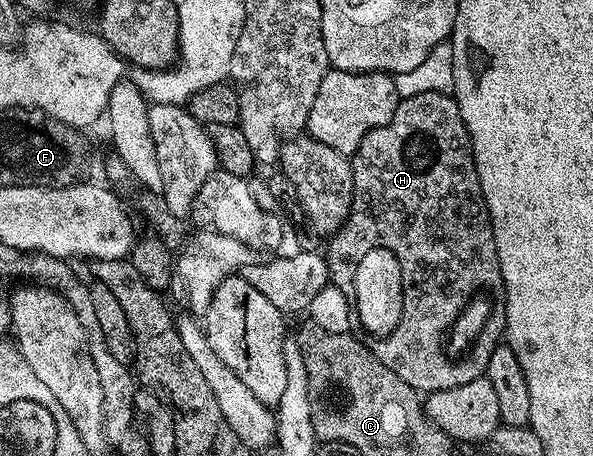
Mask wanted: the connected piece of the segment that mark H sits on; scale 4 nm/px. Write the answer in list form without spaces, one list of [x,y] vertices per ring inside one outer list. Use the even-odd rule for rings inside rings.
[[[428,92],[427,94],[415,94],[414,96],[406,96],[398,103],[395,114],[391,114],[391,122],[387,122],[383,126],[379,126],[375,130],[371,130],[363,138],[363,142],[359,142],[357,151],[351,157],[353,165],[353,205],[349,211],[349,217],[343,222],[343,226],[339,231],[331,237],[328,237],[327,244],[329,249],[324,249],[323,255],[325,261],[329,263],[329,279],[338,288],[343,290],[343,295],[347,297],[347,306],[351,306],[351,324],[358,333],[366,332],[363,343],[366,348],[372,352],[375,358],[379,358],[379,362],[383,362],[383,366],[387,366],[387,370],[391,370],[395,374],[399,374],[399,378],[403,378],[403,382],[407,382],[407,386],[411,386],[418,394],[421,394],[421,384],[423,382],[423,372],[419,370],[423,364],[415,364],[417,362],[417,354],[429,354],[429,350],[433,350],[433,324],[423,324],[425,312],[437,312],[437,310],[427,310],[425,304],[425,278],[427,278],[427,270],[437,270],[437,266],[467,266],[467,268],[447,268],[447,272],[451,274],[485,274],[487,282],[491,284],[505,284],[501,277],[501,267],[499,266],[499,258],[495,250],[495,242],[493,241],[493,226],[489,223],[489,211],[485,205],[485,195],[481,189],[479,182],[479,174],[477,167],[473,161],[473,147],[469,141],[469,131],[463,122],[463,114],[459,114],[459,106],[452,95],[447,92]],[[383,254],[395,254],[397,266],[399,266],[399,288],[401,288],[401,302],[405,304],[405,310],[401,314],[397,314],[395,324],[397,330],[393,330],[390,334],[377,332],[377,275],[373,273],[373,259]]]

